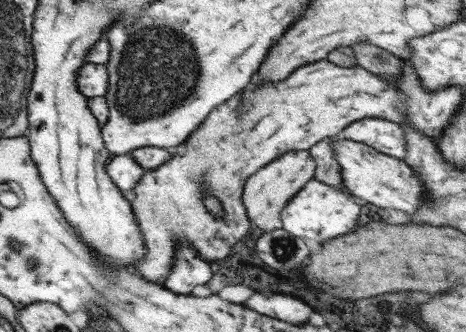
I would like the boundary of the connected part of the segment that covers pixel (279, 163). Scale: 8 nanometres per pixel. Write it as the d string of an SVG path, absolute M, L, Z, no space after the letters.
M288 151L284 155L280 155L278 159L274 159L272 163L264 165L251 175L244 184L242 194L242 204L246 207L246 213L255 227L262 231L272 231L283 228L281 219L281 211L308 183L315 174L316 163L312 159L312 155L306 151Z

